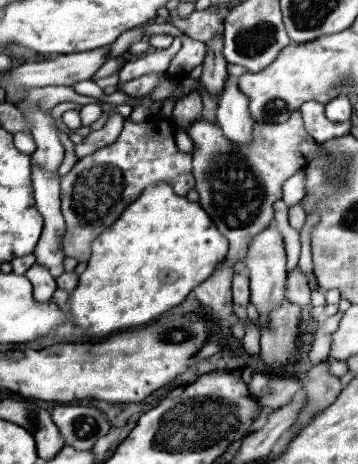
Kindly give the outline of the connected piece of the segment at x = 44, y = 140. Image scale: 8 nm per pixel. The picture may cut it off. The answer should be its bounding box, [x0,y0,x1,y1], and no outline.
[23,108,63,174]

